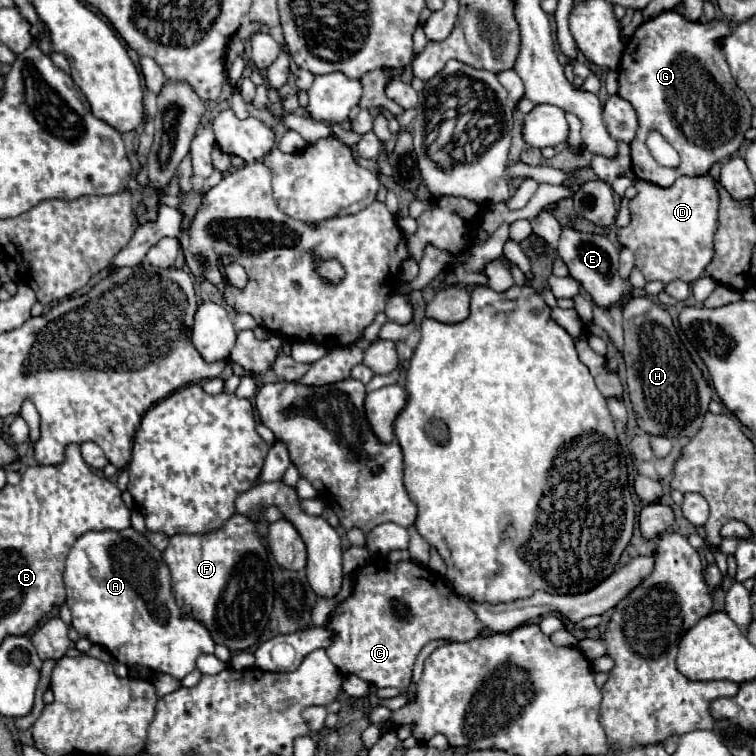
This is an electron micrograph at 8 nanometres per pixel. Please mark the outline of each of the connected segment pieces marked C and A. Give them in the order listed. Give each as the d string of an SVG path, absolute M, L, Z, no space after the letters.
M370 561L365 568L359 568L353 594L343 600L331 616L337 616L337 620L333 620L333 628L337 628L337 640L333 640L333 644L327 648L327 656L339 668L339 672L357 674L375 688L397 688L399 694L407 694L415 658L427 642L467 642L477 638L483 630L479 620L473 616L473 610L453 590L449 590L449 586L439 580L439 576L415 562L397 562L393 566L387 564L384 568Z
M133 528L83 534L71 546L63 580L73 628L93 644L105 646L113 658L127 666L143 664L181 680L195 670L195 660L201 654L215 650L201 622L179 616L169 568L161 560L161 552Z

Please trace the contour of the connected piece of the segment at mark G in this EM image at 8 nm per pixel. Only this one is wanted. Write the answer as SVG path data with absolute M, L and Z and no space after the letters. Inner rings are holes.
M669 10L661 12L661 16L643 22L635 34L625 44L623 60L619 66L619 96L633 104L639 116L639 130L635 140L631 142L631 158L633 172L639 180L653 182L661 188L669 188L679 176L703 176L715 162L723 162L731 158L745 140L745 132L751 128L751 104L745 92L737 90L737 82L729 72L729 64L719 46L719 40L729 36L731 26L723 20L713 20L707 24L685 20L681 14ZM651 130L659 130L665 140L679 152L681 164L677 168L665 168L655 162L649 154L645 140Z

